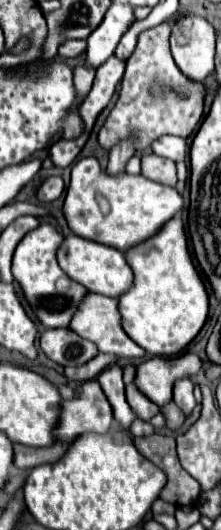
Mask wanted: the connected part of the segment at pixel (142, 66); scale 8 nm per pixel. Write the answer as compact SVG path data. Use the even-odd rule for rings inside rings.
M170 17L162 24L146 30L140 34L136 50L132 56L126 60L126 72L120 82L120 92L118 100L112 106L104 126L100 128L97 140L102 148L110 150L120 138L136 136L136 150L148 148L152 138L164 136L164 134L174 134L188 138L198 124L202 116L202 100L204 100L204 86L200 82L188 82L184 74L178 70L176 62L172 60L170 48L168 48L168 36L172 30L172 24L176 23L177 18ZM152 82L168 82L170 92L164 96L154 96L150 92ZM186 92L188 98L182 100L176 94Z

